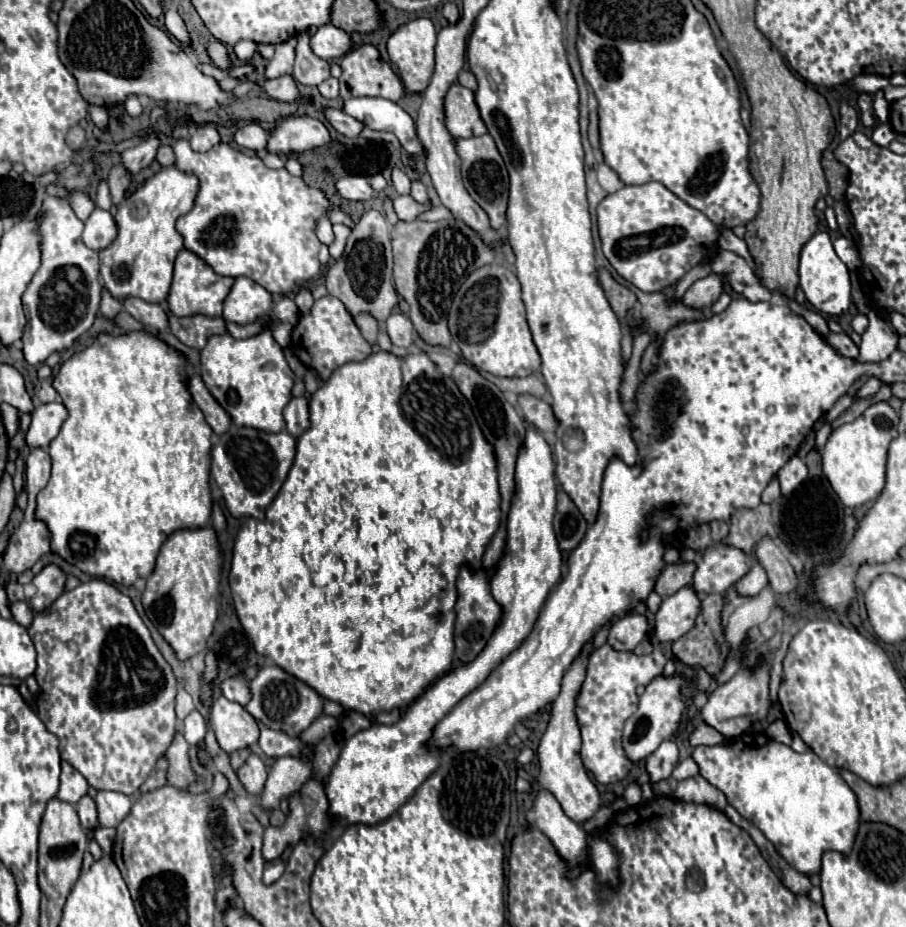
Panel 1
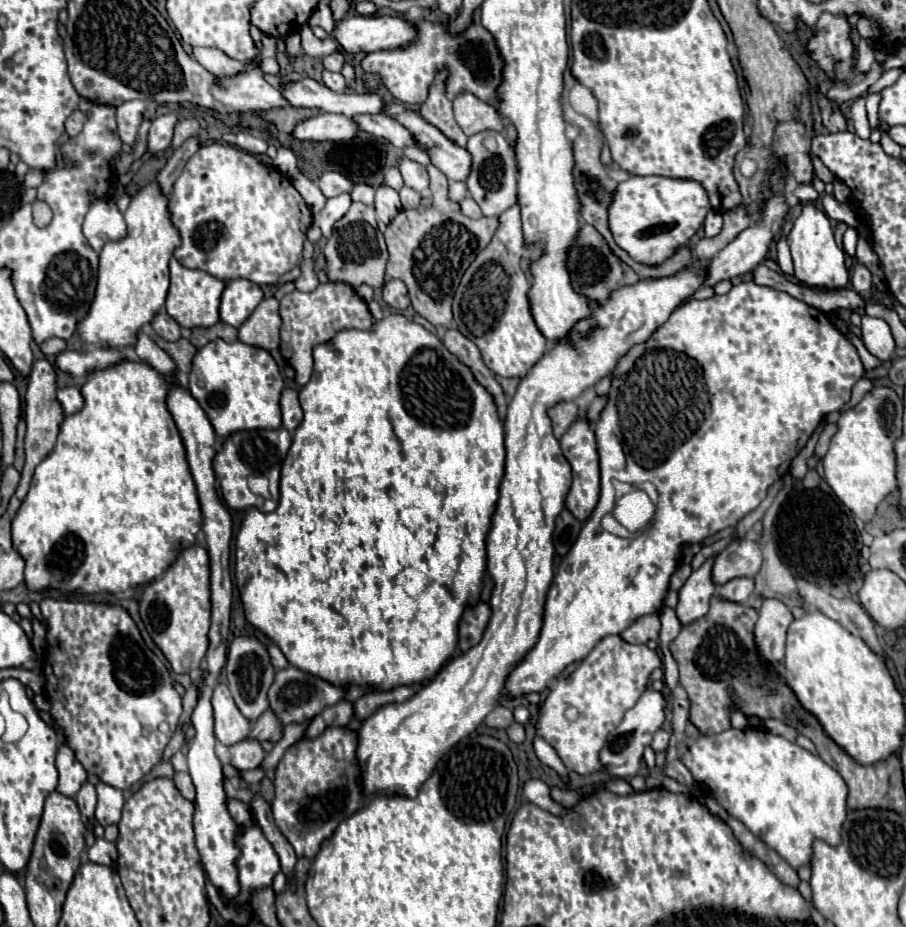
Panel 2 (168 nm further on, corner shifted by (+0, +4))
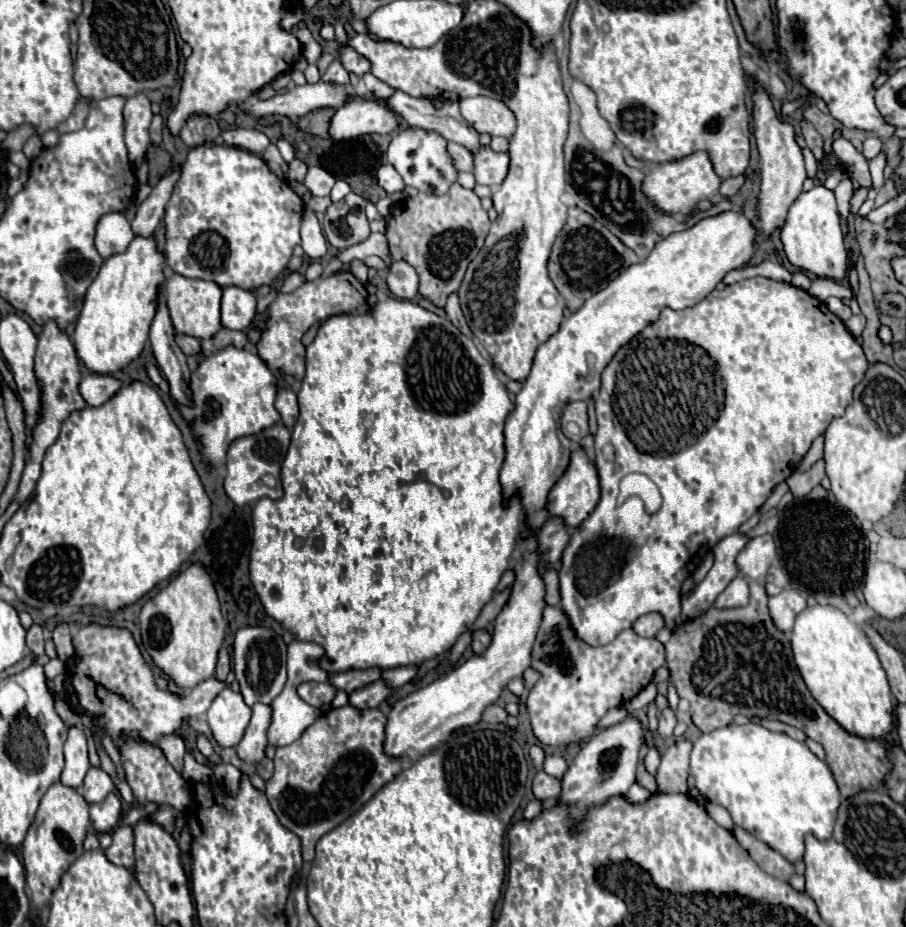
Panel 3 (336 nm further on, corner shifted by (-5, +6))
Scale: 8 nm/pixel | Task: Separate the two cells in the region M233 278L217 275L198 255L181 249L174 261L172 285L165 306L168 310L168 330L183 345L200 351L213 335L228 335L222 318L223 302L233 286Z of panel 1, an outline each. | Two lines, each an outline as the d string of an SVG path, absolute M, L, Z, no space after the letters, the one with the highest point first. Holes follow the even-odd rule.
M183 248L174 261L172 285L165 302L166 310L179 317L193 315L206 315L211 319L222 317L223 302L233 282L233 278L217 275L209 265L199 259L198 255Z
M168 312L168 330L183 345L200 351L213 335L228 335L222 317L211 319L206 315L179 317Z

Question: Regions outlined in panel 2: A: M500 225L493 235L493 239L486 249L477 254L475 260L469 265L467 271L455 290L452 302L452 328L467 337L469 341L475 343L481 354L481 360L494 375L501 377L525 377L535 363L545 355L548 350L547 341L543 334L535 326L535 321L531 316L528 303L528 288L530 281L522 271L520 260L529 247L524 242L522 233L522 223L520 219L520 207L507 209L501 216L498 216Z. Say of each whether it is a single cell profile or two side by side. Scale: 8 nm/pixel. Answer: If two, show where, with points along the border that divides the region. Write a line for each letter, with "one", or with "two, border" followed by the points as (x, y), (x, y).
A: one

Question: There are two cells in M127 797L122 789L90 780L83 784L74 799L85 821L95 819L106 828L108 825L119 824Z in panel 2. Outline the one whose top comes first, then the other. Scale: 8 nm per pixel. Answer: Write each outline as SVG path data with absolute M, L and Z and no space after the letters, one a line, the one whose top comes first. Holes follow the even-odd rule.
M93 781L85 782L74 799L77 802L82 818L85 821L93 820L97 806L97 794Z
M95 781L94 787L97 794L94 819L104 828L119 824L128 797L127 793L100 781Z

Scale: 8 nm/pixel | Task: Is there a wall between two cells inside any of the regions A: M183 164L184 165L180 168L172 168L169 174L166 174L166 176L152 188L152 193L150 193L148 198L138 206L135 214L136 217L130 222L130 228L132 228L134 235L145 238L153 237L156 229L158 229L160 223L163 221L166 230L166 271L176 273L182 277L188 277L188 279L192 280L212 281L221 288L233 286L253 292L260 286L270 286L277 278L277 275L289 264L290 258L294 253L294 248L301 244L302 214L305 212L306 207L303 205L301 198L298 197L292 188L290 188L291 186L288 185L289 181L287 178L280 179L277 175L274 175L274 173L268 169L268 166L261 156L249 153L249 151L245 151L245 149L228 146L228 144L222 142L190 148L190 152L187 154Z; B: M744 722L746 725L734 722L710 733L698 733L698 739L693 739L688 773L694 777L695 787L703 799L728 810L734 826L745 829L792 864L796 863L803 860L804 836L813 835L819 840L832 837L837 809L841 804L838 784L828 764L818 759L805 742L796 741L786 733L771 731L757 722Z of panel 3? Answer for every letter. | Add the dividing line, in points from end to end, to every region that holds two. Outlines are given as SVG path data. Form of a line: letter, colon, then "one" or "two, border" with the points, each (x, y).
A: two, border (180, 167), (180, 174), (165, 204), (162, 220)
B: one

